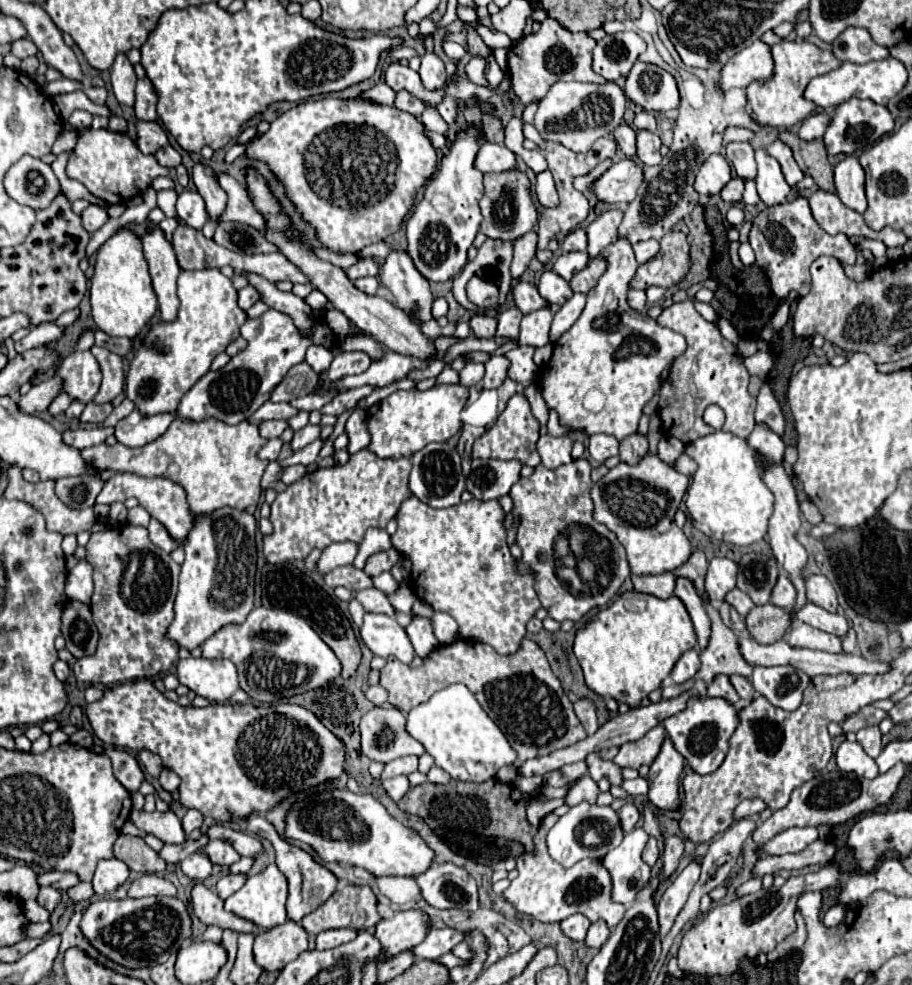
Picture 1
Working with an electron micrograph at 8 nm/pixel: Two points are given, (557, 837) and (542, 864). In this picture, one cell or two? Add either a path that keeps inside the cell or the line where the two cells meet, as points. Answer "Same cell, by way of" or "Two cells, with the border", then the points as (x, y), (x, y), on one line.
Two cells, with the border (559, 817), (558, 822), (554, 824), (554, 827), (547, 835), (547, 849), (550, 856), (565, 867), (575, 866), (580, 860), (601, 859)

